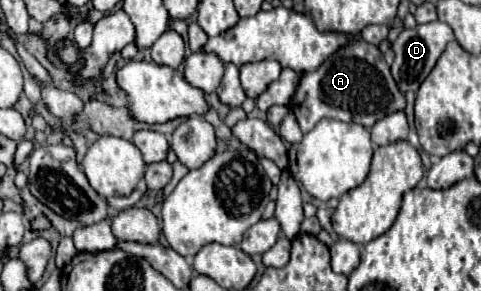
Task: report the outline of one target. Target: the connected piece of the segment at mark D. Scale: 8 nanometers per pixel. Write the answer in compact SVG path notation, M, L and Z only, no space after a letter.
M439 20L429 22L429 24L421 24L421 26L417 26L417 28L413 28L413 30L407 30L407 28L405 28L405 30L399 34L399 38L397 38L397 40L393 42L393 46L391 46L393 52L395 52L395 60L393 60L393 64L391 64L391 74L393 74L397 86L399 86L399 90L401 90L403 94L407 94L407 92L417 92L417 90L419 90L419 86L421 86L423 80L429 76L429 72L433 70L433 66L435 66L435 62L439 60L441 52L445 50L445 46L447 46L451 40L455 40L453 30L451 30L445 22L439 22Z

